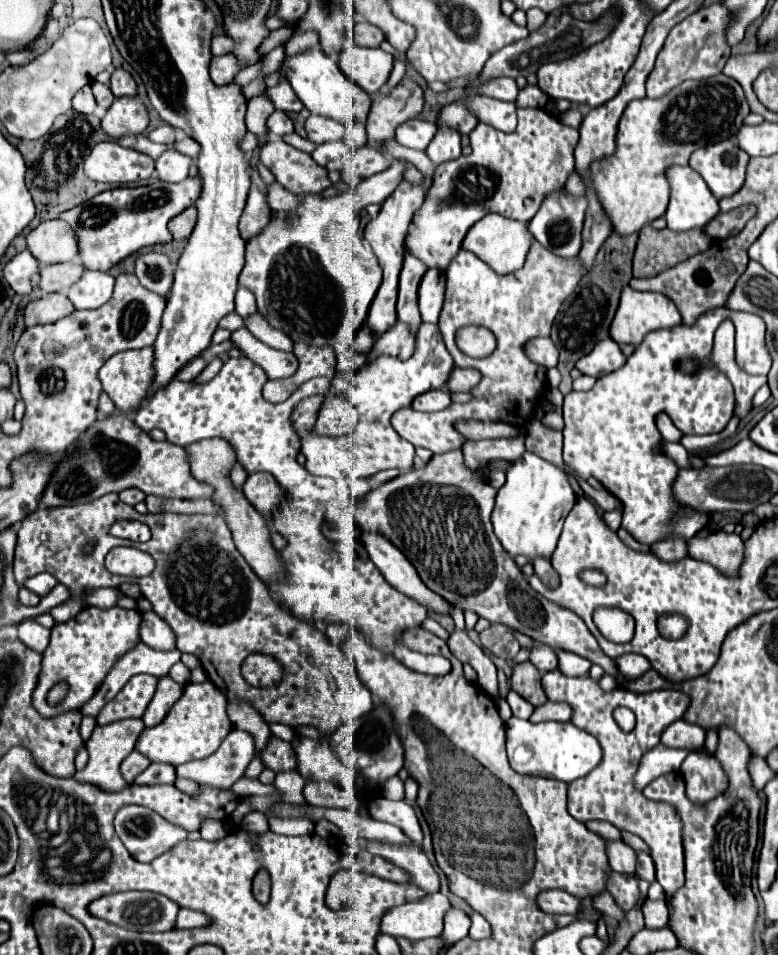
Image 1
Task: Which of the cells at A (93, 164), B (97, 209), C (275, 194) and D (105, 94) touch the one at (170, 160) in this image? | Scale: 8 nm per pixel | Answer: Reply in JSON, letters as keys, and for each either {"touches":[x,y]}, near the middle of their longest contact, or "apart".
{"A":{"touches":[154,167]},"B":{"touches":[171,182]},"C":"apart","D":"apart"}

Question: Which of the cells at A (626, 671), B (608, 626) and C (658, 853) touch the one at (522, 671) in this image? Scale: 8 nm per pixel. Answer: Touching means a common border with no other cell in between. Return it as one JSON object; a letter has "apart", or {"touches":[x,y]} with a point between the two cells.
{"A":"apart","B":"apart","C":{"touches":[543,688]}}

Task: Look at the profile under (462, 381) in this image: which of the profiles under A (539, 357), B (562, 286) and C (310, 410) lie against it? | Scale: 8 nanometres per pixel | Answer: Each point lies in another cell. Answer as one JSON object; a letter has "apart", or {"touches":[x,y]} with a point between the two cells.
{"A":"apart","B":{"touches":[473,368]},"C":{"touches":[448,376]}}

